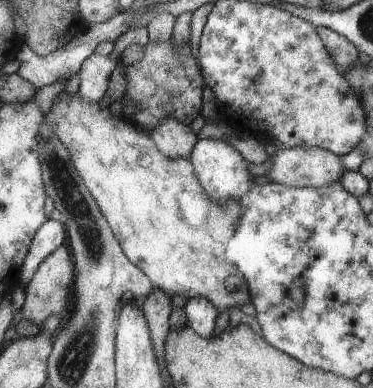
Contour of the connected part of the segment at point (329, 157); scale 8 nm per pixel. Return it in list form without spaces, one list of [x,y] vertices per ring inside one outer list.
[[[283,146],[274,156],[269,156],[271,168],[266,175],[271,183],[279,183],[281,186],[295,188],[325,186],[341,180],[343,174],[346,173],[347,169],[341,159],[339,155],[323,148],[315,148],[315,146],[291,146],[289,148]]]

